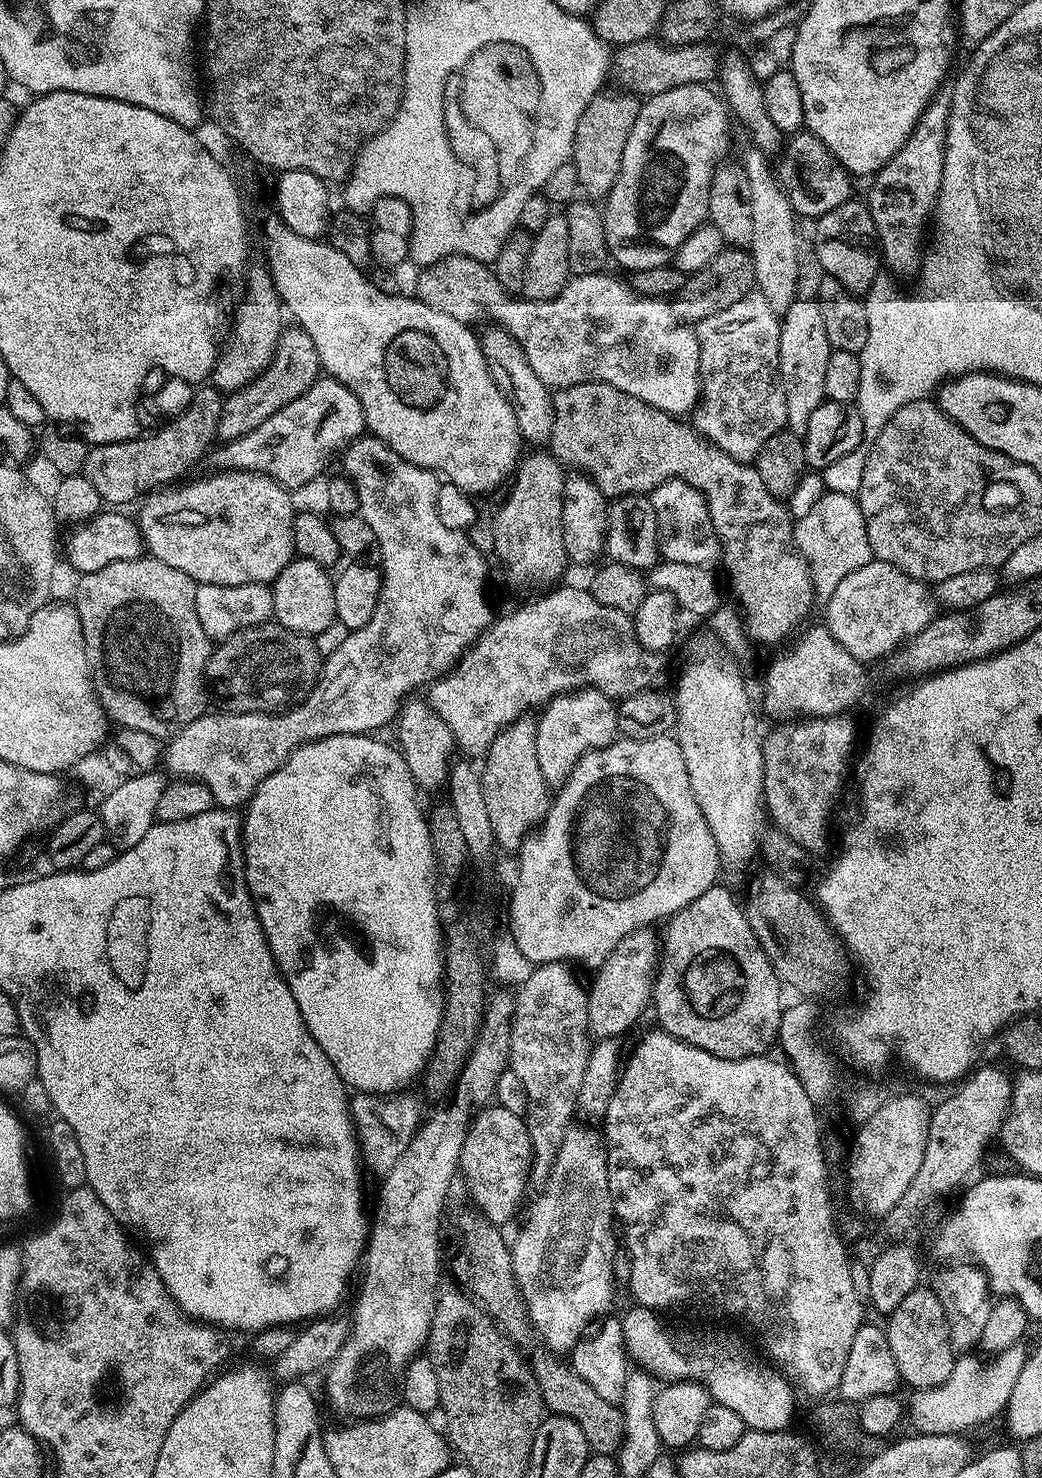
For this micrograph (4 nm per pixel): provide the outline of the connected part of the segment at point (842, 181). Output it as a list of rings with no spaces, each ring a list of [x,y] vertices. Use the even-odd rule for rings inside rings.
[[[801,130],[791,133],[778,159],[780,159],[778,179],[784,188],[786,198],[790,198],[790,206],[797,217],[815,218],[834,210],[834,206],[842,206],[842,202],[853,199],[853,177],[838,163],[832,151],[813,132]]]

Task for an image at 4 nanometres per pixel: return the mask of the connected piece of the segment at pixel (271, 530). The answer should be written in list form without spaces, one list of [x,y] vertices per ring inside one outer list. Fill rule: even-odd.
[[[216,470],[211,474],[213,476],[204,476],[201,480],[189,479],[175,486],[153,490],[143,497],[139,505],[138,525],[147,555],[166,562],[166,566],[174,566],[174,570],[182,570],[182,574],[197,584],[242,586],[258,582],[271,585],[294,559],[294,518],[297,509],[292,508],[293,493],[260,472]]]

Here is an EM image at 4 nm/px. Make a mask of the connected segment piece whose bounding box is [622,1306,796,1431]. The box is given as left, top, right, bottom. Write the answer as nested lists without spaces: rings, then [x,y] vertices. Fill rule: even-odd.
[[[632,1306],[632,1309],[622,1316],[624,1346],[628,1349],[629,1357],[638,1358],[644,1362],[646,1364],[644,1366],[648,1367],[661,1381],[695,1380],[697,1384],[704,1385],[715,1403],[730,1406],[730,1410],[742,1414],[742,1422],[746,1422],[748,1429],[782,1431],[791,1425],[788,1423],[791,1422],[792,1411],[796,1408],[796,1400],[792,1397],[794,1389],[771,1363],[765,1362],[759,1355],[751,1356],[747,1346],[732,1336],[712,1336],[709,1340],[703,1340],[700,1336],[679,1336],[678,1333],[671,1332],[660,1320],[663,1319],[657,1313],[639,1306]]]

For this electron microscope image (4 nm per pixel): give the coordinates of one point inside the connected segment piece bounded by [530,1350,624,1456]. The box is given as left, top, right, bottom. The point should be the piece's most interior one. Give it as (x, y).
(564, 1393)

